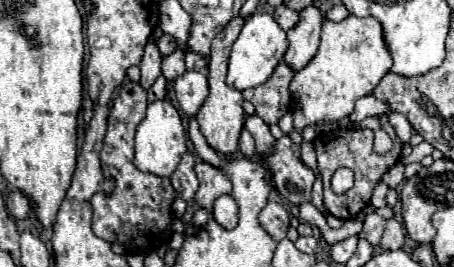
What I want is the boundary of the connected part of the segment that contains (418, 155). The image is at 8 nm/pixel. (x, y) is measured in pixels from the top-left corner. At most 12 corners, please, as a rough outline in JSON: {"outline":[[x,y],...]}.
{"outline":[[428,142],[414,146],[412,154],[404,158],[404,164],[420,162],[424,156],[432,154]]}

